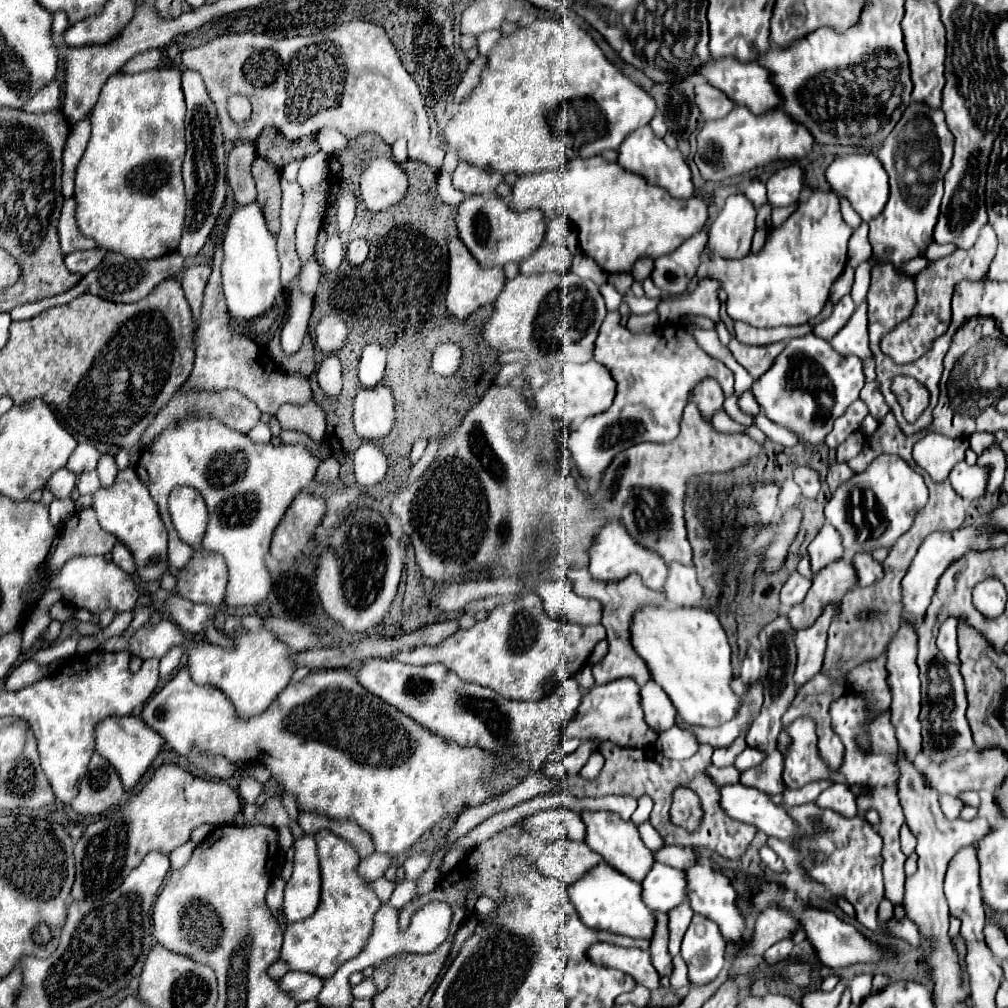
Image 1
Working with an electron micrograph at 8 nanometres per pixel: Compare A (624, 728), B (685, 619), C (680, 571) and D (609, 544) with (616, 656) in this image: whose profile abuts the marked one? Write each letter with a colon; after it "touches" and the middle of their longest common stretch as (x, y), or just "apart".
A: touches (617, 680)
B: touches (629, 636)
C: touches (664, 597)
D: touches (628, 575)

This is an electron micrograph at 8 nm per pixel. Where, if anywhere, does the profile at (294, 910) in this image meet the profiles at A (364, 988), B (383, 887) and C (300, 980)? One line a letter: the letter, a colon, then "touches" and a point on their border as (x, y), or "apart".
A: apart
B: apart
C: apart

